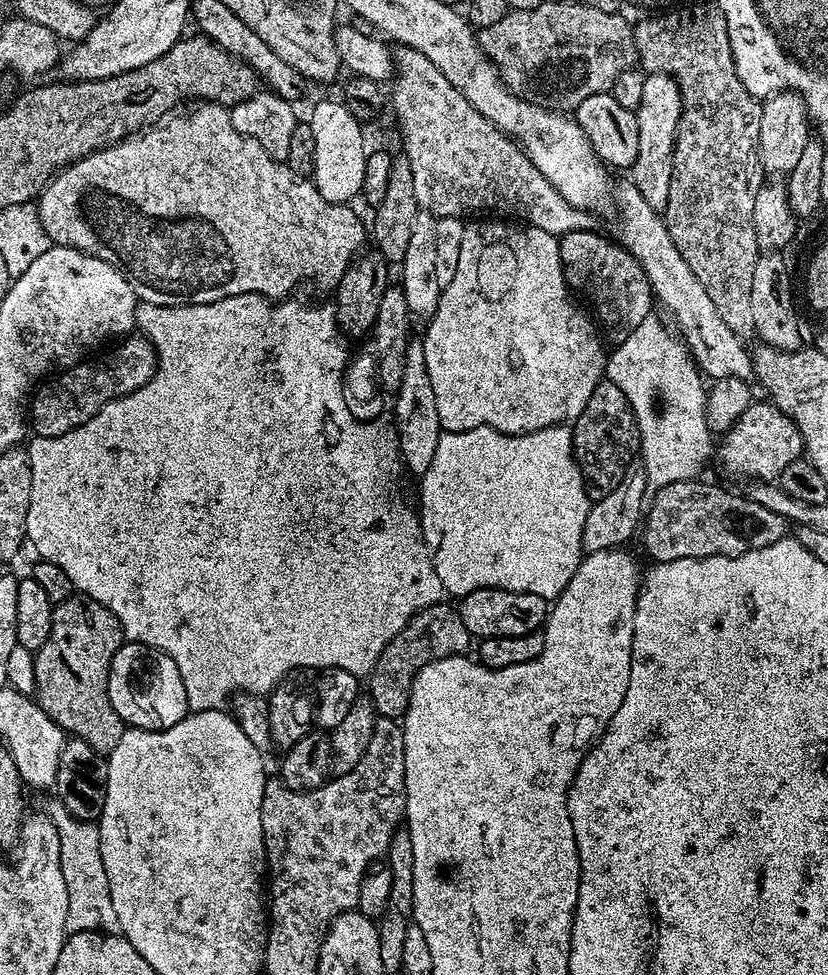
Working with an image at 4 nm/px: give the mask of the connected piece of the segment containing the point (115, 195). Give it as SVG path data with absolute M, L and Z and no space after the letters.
M201 103L200 108L193 110L189 116L173 115L163 122L126 140L120 140L109 148L102 148L75 160L67 168L61 168L53 176L52 181L45 186L43 194L38 197L38 209L41 226L53 245L61 248L76 248L90 256L113 261L117 268L123 270L137 301L145 304L162 304L175 306L177 304L209 304L222 298L230 298L238 294L253 292L265 300L279 302L291 297L292 292L303 280L309 280L320 288L335 289L337 283L344 277L344 271L353 260L357 259L360 247L366 240L366 224L356 217L354 207L345 204L335 204L327 201L319 193L311 179L294 174L290 166L283 160L270 158L254 138L246 138L234 130L229 109L222 104Z

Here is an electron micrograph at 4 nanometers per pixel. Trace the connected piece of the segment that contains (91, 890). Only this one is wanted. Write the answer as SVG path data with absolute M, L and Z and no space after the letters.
M52 802L46 809L52 825L58 830L60 849L62 850L62 874L66 877L66 890L70 894L70 910L66 918L69 933L101 931L115 933L120 927L118 913L114 911L114 902L110 898L110 882L106 882L106 866L102 866L102 846L100 845L100 829L90 826L87 820L75 820L59 802Z

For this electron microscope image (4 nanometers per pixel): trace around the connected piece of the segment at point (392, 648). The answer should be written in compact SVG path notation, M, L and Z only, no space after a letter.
M448 602L434 604L414 614L407 626L382 650L372 671L366 677L366 692L377 713L393 718L403 717L408 708L408 691L416 672L438 658L467 653L468 643L473 643L473 640L459 611L453 605L451 608Z

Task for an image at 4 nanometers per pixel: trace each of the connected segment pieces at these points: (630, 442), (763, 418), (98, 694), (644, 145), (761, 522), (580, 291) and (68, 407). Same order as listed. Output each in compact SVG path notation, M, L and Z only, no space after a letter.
M600 380L598 386L594 386L594 394L590 394L590 402L586 402L586 410L578 414L571 429L572 452L584 479L589 501L606 498L606 494L622 482L622 474L626 474L640 451L640 428L636 425L636 415L632 413L628 396L622 394L612 380Z
M754 402L750 405L733 422L732 427L719 437L720 468L728 476L737 476L747 482L776 482L790 462L801 459L804 443L798 426L794 426L790 417L775 404L763 403Z
M74 594L53 607L50 638L46 638L46 642L42 642L40 649L31 657L32 680L36 683L34 699L40 709L69 737L88 742L101 754L112 752L114 746L118 746L126 727L124 720L118 718L118 710L110 706L108 693L108 671L114 654L123 643L124 631L120 629L118 618L114 618L106 606L89 596Z
M648 72L642 86L642 102L634 110L638 122L638 158L630 169L631 183L653 209L663 213L670 198L672 151L676 145L676 127L680 125L680 91L676 80L661 72Z
M696 478L670 482L651 493L642 517L642 536L644 532L644 548L655 563L678 558L740 556L751 547L770 546L789 535L789 521L774 514L774 510L758 506L747 495L735 496L716 484L700 482Z
M565 232L559 241L562 270L569 289L587 305L595 323L609 341L630 338L630 334L638 330L638 326L642 326L644 319L653 311L654 305L651 284L639 261L627 248L615 248L606 237L596 232Z
M140 334L129 335L124 342L121 348L112 348L97 360L84 358L52 374L56 376L49 375L30 396L31 431L37 436L61 436L94 418L111 400L146 386L156 372L156 349L151 340Z

